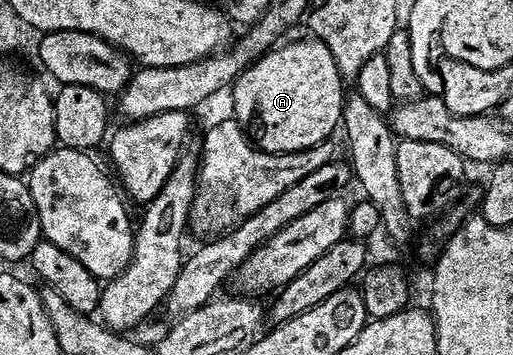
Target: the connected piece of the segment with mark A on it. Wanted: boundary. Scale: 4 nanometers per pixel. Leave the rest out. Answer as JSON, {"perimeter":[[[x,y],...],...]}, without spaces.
{"perimeter":[[[317,39],[279,44],[234,80],[233,120],[265,153],[295,153],[333,138],[342,120],[344,82],[332,51]]]}

